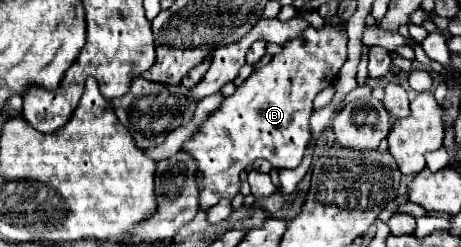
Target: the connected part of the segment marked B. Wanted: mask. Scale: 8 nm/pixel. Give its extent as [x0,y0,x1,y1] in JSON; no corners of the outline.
[181,25,347,211]

